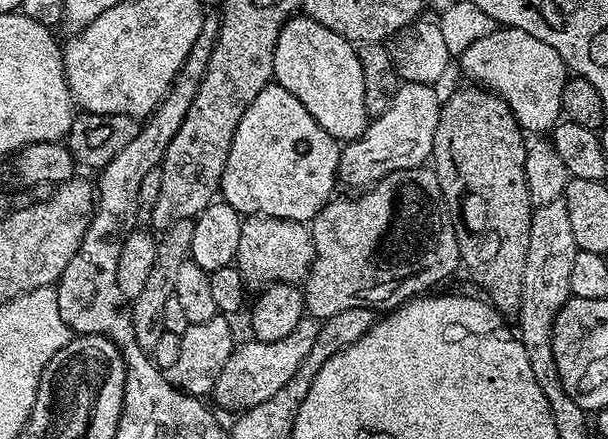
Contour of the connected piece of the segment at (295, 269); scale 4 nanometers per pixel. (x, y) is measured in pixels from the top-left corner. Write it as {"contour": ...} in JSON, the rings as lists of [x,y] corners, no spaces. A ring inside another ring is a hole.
{"contour":[[[247,215],[242,218],[235,266],[246,288],[264,289],[272,283],[300,284],[309,274],[314,257],[313,233],[306,224],[266,215]]]}

